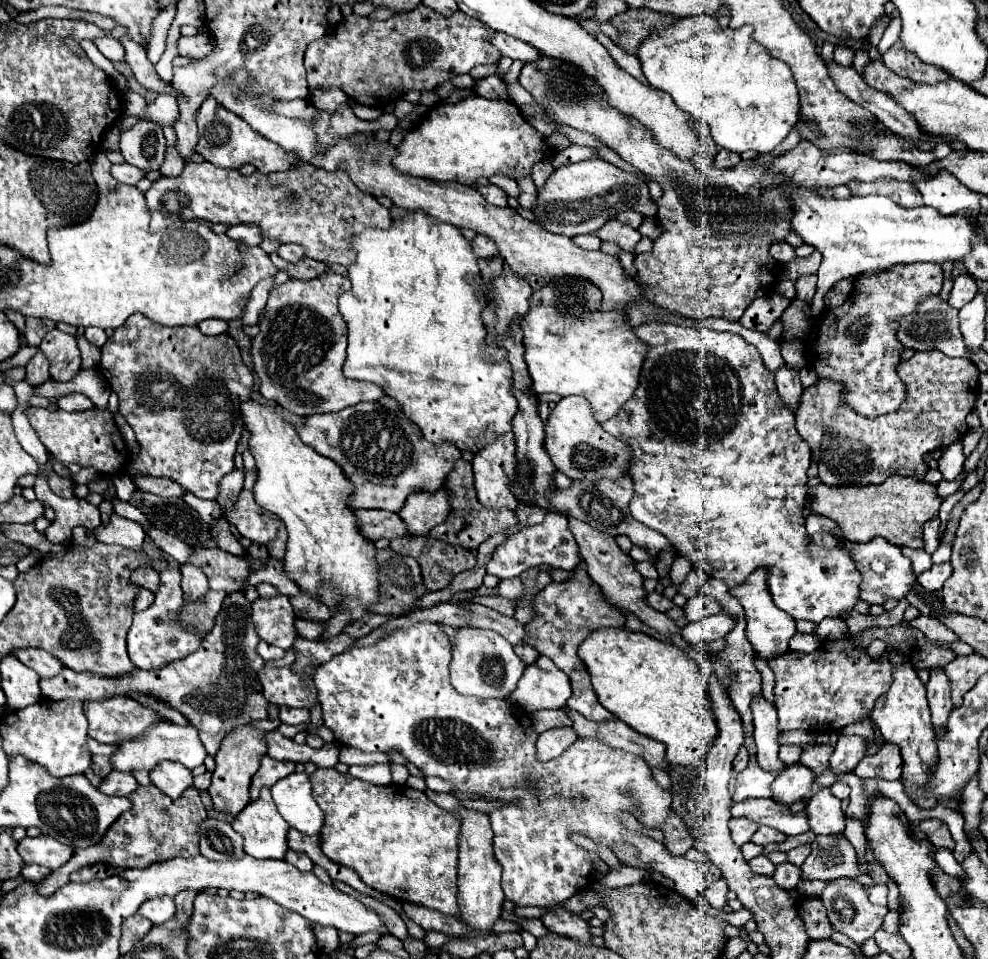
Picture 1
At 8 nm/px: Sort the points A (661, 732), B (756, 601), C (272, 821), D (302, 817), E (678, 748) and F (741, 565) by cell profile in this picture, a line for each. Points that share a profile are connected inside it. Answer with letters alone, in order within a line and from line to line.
A E
B
C
D
F

